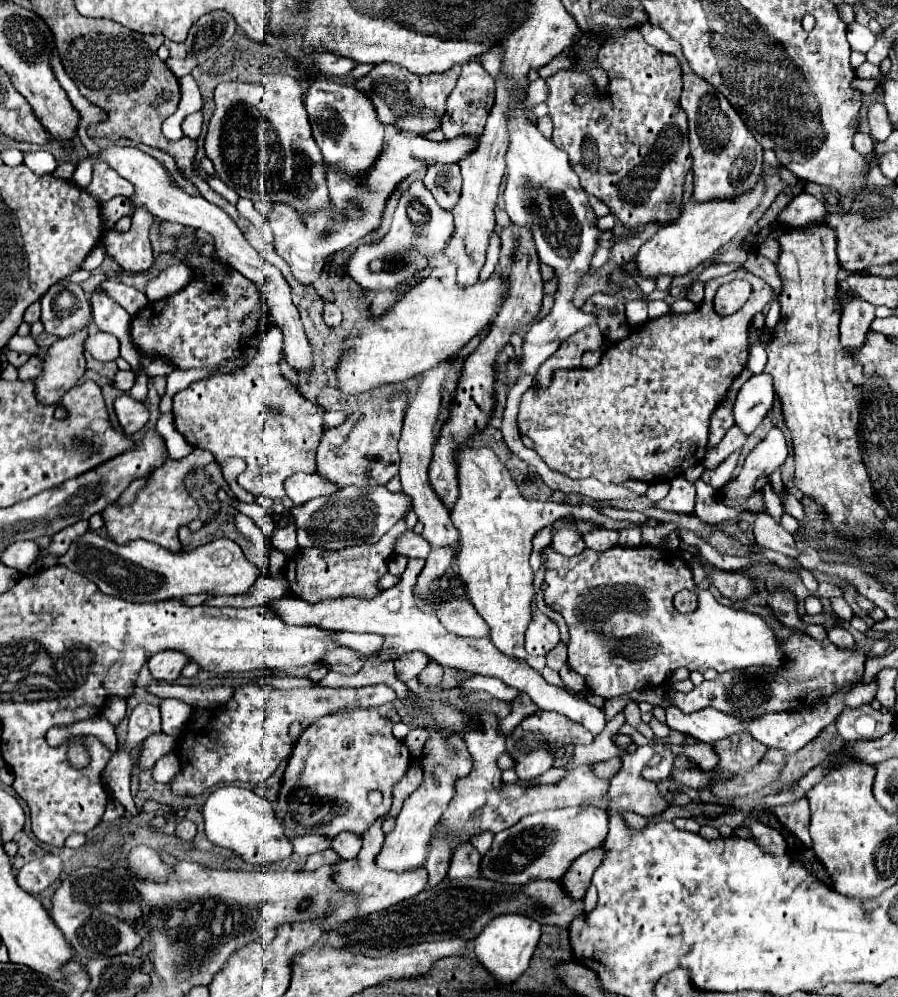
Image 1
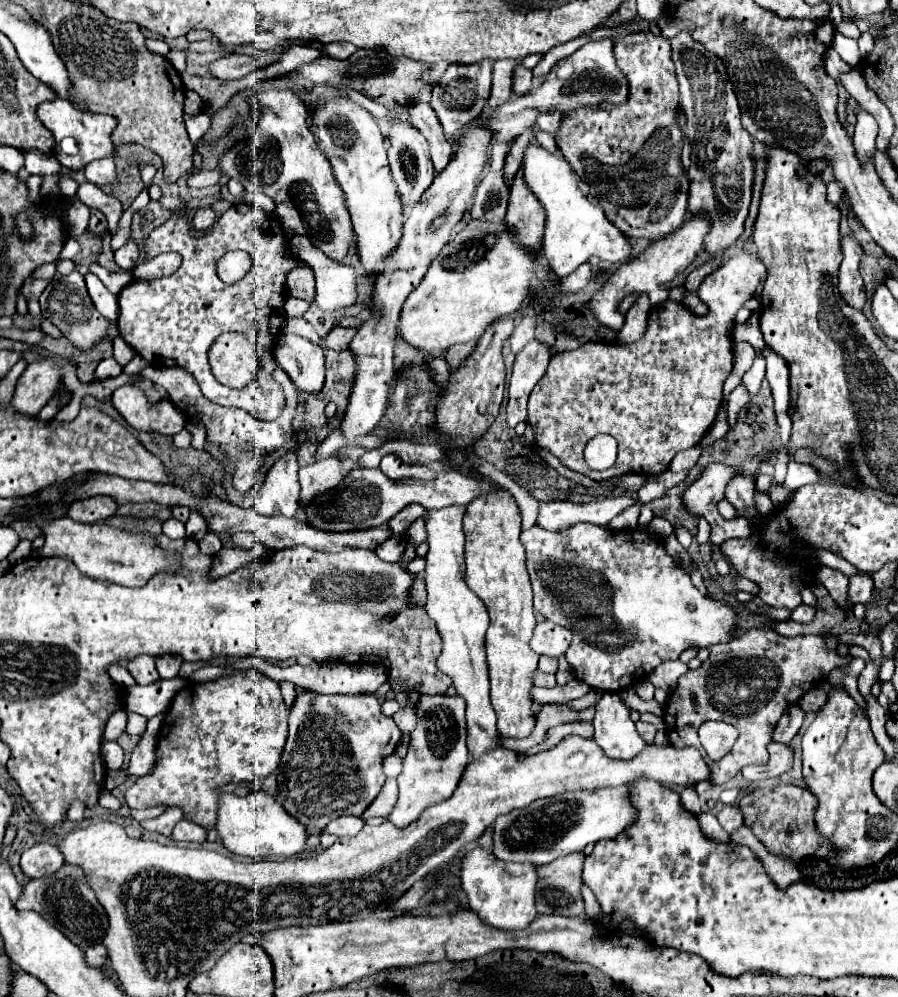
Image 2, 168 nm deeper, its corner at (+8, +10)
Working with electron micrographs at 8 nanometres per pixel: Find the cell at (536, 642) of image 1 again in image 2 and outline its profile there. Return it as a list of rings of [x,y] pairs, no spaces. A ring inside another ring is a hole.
[[[542,621],[536,625],[536,633],[530,639],[530,647],[538,655],[548,655],[548,657],[560,659],[568,651],[570,641],[572,641],[570,629],[550,623],[550,621]]]

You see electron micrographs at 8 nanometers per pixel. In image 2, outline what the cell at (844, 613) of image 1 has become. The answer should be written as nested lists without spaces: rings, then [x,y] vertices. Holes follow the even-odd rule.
[[[854,575],[850,577],[850,591],[848,591],[848,599],[850,603],[868,603],[872,597],[872,577],[868,575]]]

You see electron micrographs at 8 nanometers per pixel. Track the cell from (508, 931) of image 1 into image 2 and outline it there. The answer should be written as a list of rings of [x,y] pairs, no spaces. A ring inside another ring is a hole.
[[[472,845],[468,851],[464,851],[460,879],[462,889],[468,897],[470,909],[480,913],[480,919],[488,925],[496,925],[496,929],[504,931],[516,931],[524,929],[532,923],[532,919],[538,915],[534,901],[536,901],[536,873],[534,863],[508,863],[498,857],[494,857],[492,851],[480,849]]]

